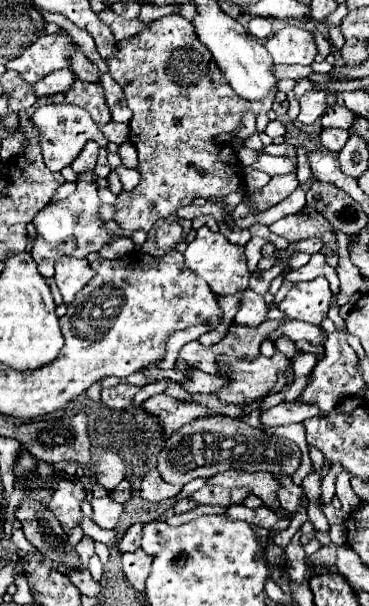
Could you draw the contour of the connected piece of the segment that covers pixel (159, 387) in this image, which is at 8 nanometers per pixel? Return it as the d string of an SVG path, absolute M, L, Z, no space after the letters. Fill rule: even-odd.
M164 379L142 387L135 395L135 404L141 404L143 401L147 400L151 396L163 393L170 383L170 380Z

